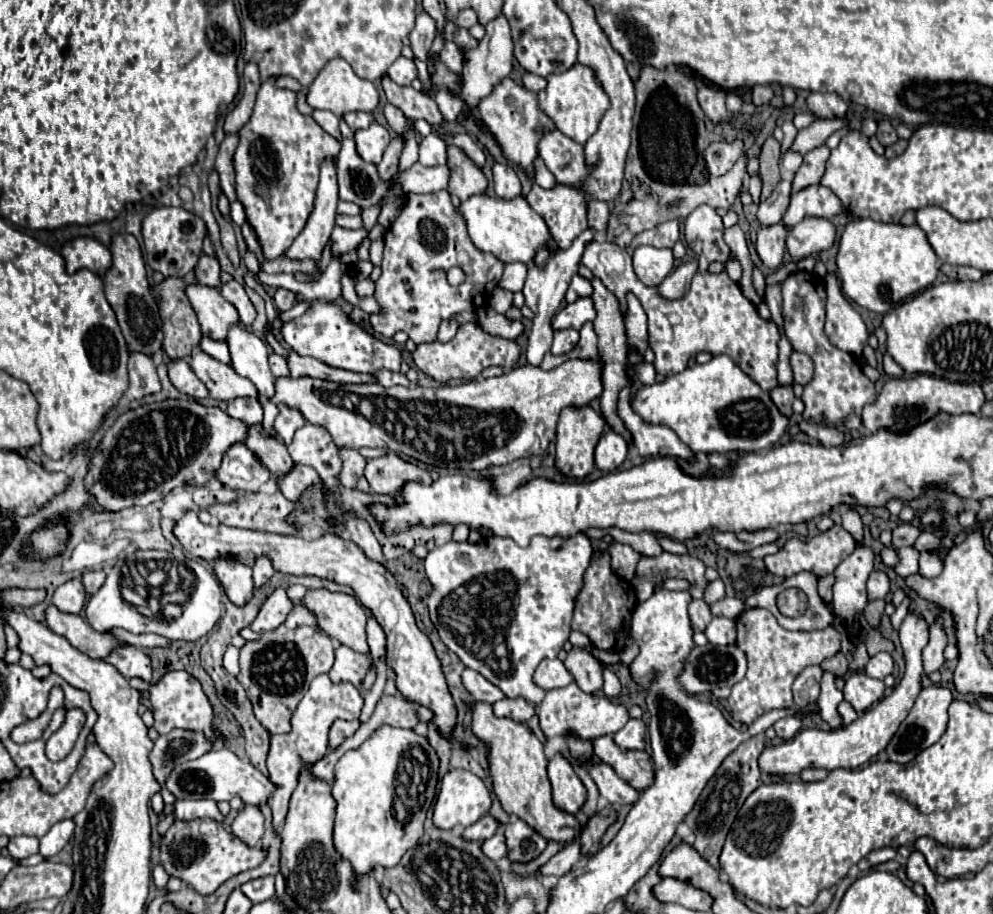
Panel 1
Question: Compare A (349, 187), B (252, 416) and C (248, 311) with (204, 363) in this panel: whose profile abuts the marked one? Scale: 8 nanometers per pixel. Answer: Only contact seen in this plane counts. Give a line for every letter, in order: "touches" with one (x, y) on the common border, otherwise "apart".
A: apart
B: touches (242, 396)
C: apart

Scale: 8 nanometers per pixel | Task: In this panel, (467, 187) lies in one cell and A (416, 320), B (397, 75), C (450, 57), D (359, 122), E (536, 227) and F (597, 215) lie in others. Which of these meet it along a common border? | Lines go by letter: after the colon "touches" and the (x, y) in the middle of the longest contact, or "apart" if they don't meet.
A: touches (451, 195)
B: apart
C: apart
D: apart
E: touches (470, 196)
F: apart

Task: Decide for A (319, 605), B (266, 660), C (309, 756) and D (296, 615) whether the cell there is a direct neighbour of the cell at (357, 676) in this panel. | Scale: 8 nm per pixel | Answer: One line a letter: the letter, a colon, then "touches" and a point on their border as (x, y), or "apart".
A: touches (353, 649)
B: touches (334, 659)
C: touches (343, 681)
D: apart

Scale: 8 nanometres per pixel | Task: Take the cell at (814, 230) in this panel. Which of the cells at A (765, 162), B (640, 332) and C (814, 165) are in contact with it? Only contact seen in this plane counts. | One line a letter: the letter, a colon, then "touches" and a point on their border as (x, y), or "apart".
A: apart
B: apart
C: apart

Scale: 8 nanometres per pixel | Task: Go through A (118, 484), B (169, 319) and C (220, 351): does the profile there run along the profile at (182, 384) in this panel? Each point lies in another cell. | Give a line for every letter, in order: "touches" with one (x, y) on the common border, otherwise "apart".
A: touches (192, 397)
B: touches (179, 358)
C: apart

